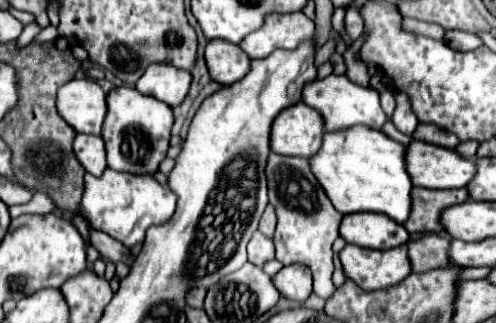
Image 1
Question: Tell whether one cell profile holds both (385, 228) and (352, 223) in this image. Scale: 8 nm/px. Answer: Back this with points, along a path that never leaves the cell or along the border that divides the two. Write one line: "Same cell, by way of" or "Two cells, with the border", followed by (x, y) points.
Same cell, by way of (369, 221)

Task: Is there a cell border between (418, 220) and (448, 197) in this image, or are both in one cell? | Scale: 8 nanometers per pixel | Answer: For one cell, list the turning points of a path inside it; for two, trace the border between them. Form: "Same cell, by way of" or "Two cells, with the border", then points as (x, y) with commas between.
Same cell, by way of (432, 208)

